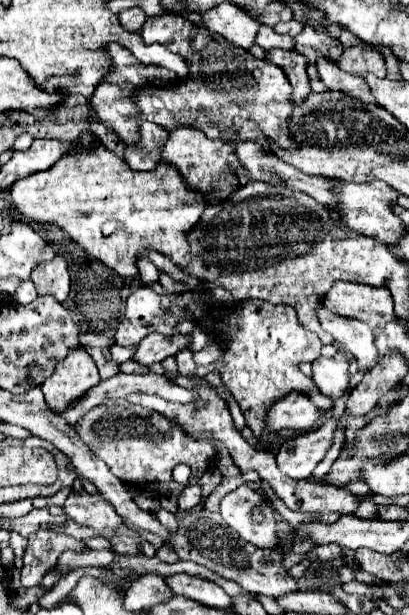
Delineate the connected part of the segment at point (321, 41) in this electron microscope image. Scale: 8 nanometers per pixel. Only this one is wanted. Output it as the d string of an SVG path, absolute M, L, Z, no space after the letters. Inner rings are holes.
M306 25L306 29L296 37L296 51L302 53L310 61L310 65L316 65L320 57L336 61L336 57L340 57L340 53L344 51L344 47L334 47L334 43L336 41L330 35L318 33Z

